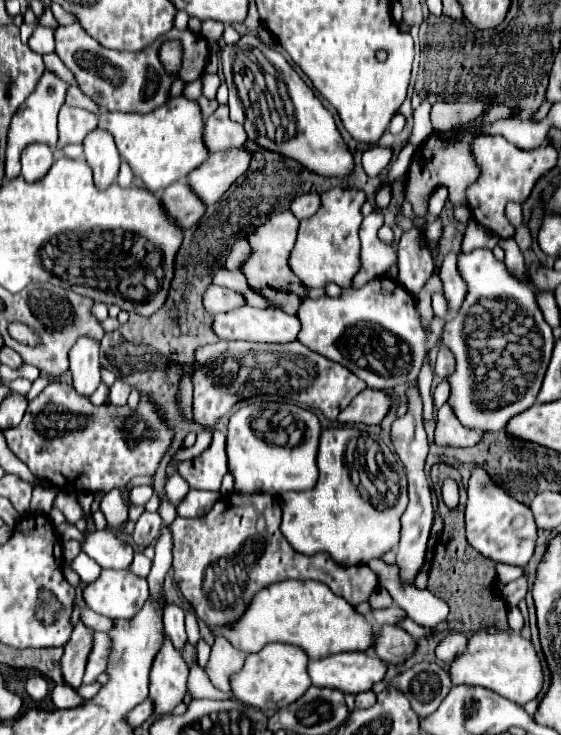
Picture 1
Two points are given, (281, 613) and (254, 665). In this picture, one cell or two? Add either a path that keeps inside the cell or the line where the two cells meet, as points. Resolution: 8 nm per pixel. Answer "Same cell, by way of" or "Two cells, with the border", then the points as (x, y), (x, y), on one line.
Two cells, with the border (246, 653), (260, 652), (265, 644), (280, 642), (302, 648), (303, 652), (306, 652), (310, 659)

